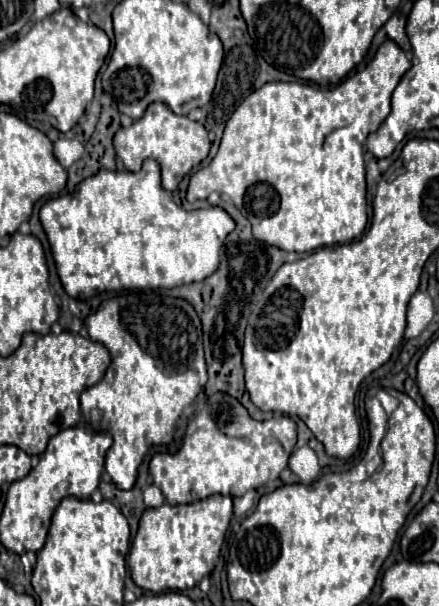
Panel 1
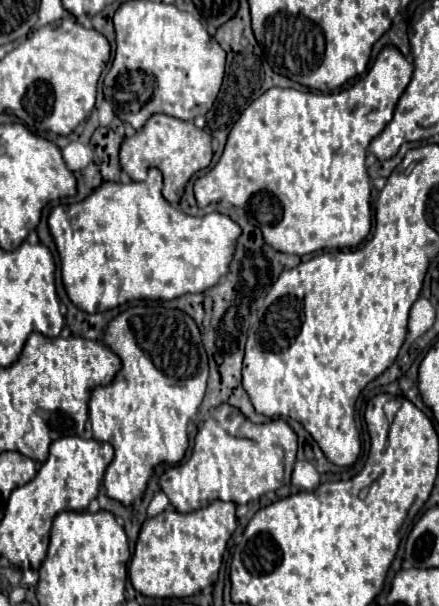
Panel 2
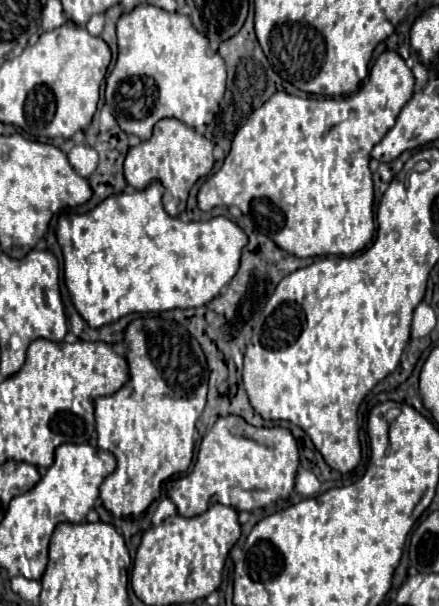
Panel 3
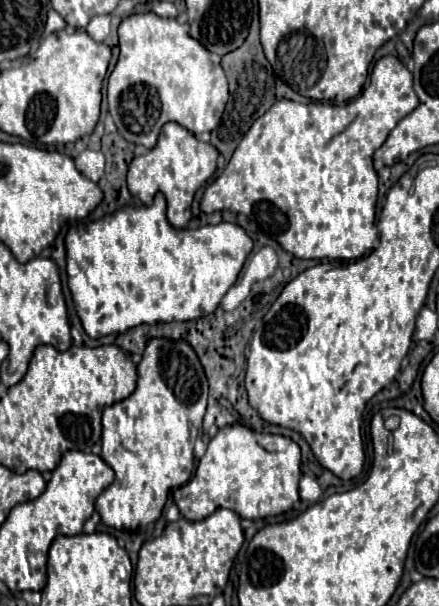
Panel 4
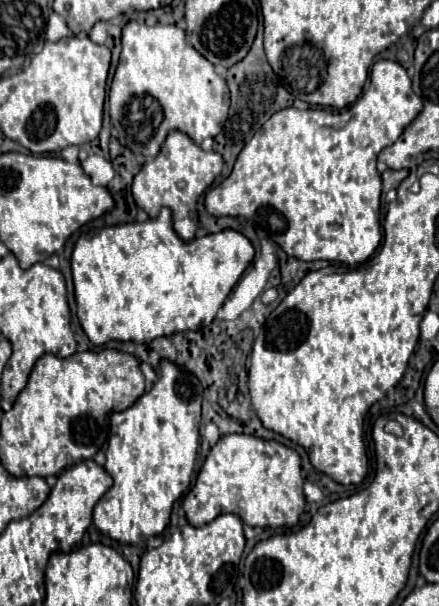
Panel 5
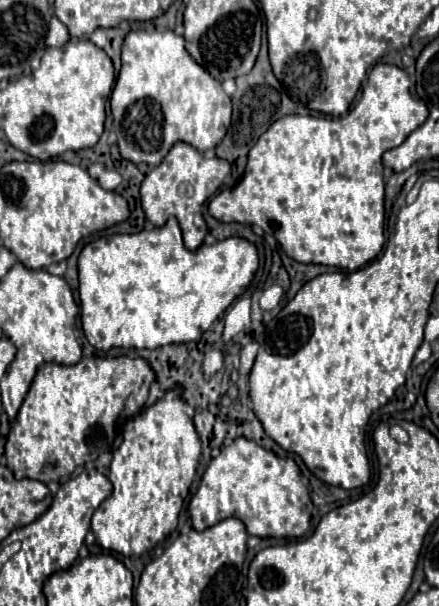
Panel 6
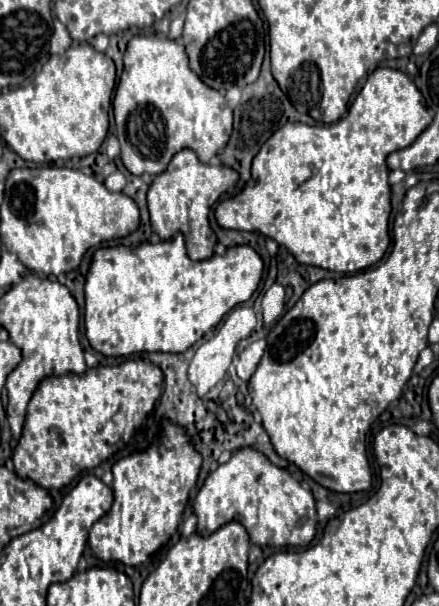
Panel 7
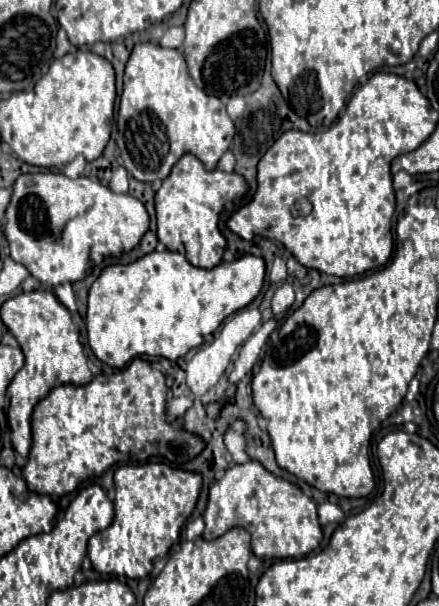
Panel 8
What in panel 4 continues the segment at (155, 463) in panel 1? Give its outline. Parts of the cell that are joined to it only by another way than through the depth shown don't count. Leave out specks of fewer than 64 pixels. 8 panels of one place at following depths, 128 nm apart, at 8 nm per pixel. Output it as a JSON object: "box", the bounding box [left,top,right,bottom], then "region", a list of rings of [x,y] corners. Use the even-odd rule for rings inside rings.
{"box":[174,424,300,520],"region":[[[232,424],[226,428],[220,428],[218,434],[208,442],[206,454],[200,458],[194,476],[180,488],[174,490],[174,502],[180,508],[180,514],[186,520],[202,520],[204,516],[210,516],[216,508],[228,508],[234,510],[242,518],[266,518],[276,516],[280,512],[286,512],[292,508],[294,502],[300,500],[298,496],[298,482],[300,482],[300,448],[294,440],[280,436],[280,434],[262,434],[254,432],[252,428],[246,428],[242,424]]]}

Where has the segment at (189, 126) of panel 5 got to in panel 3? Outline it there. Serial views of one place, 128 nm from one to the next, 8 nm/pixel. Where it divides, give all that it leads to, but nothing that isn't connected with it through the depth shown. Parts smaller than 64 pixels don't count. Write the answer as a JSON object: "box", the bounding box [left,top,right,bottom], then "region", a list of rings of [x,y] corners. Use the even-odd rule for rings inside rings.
{"box":[106,4,226,140],"region":[[[140,4],[118,18],[116,30],[118,60],[106,80],[106,104],[126,134],[136,134],[140,140],[148,140],[154,124],[162,118],[176,118],[192,128],[208,124],[214,118],[226,90],[226,66],[218,52],[212,52],[210,46],[206,50],[206,36],[196,32],[188,16],[166,12],[152,4]]]}

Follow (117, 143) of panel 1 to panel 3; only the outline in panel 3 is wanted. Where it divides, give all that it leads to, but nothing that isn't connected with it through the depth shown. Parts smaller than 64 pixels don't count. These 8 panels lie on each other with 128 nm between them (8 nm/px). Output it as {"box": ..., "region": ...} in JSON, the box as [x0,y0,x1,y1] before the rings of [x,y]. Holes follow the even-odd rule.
{"box":[124,118,214,216],"region":[[[164,118],[154,126],[152,136],[148,140],[144,140],[138,146],[132,146],[128,150],[128,156],[124,160],[124,178],[136,190],[146,188],[154,180],[160,180],[166,188],[166,192],[164,192],[166,212],[170,216],[178,216],[186,208],[186,198],[188,198],[188,192],[194,186],[194,182],[202,176],[210,174],[210,170],[212,170],[212,166],[214,166],[212,148],[214,148],[214,144],[208,138],[204,138],[202,134],[198,134],[194,128],[186,126],[184,122],[180,122],[176,118]]]}

